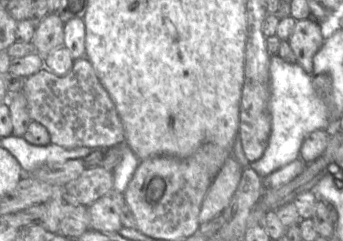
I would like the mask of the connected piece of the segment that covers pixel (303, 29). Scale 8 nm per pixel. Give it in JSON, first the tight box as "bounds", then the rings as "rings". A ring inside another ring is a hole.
{"bounds":[288,18,324,73],"rings":[[[313,18],[297,20],[288,42],[296,56],[296,62],[312,73],[313,58],[324,43],[319,23]]]}

